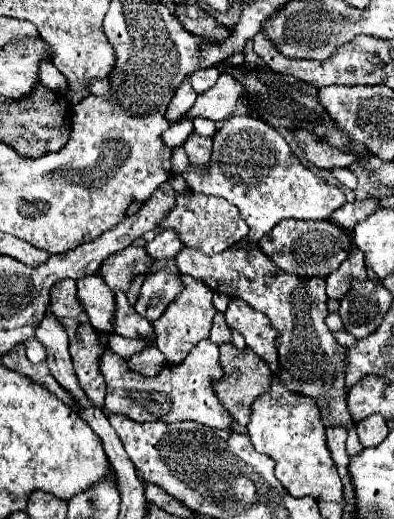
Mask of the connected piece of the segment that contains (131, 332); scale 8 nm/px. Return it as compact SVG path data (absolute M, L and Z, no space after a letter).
M117 291L115 299L117 299L117 313L115 313L115 329L113 331L121 337L151 341L155 337L153 325L149 321L145 321L145 317L135 313L135 309L127 303L127 297L123 291Z

